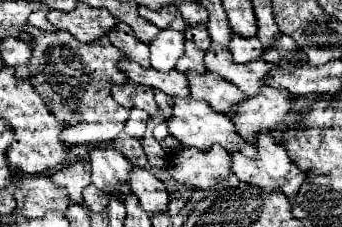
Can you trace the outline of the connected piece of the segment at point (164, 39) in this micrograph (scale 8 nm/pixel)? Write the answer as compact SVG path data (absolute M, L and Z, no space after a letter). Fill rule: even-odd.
M161 30L161 34L157 34L157 38L153 38L153 42L147 44L149 46L149 62L155 70L167 72L171 68L175 68L175 62L181 58L183 54L183 46L185 46L185 38L183 32L177 30Z

